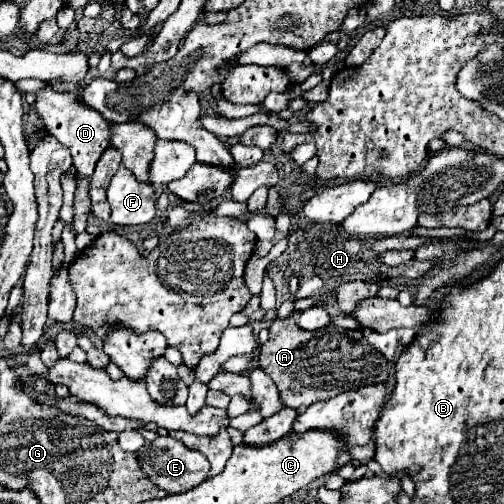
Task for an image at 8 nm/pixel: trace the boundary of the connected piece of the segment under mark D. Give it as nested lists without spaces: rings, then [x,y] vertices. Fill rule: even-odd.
[[[18,80],[14,82],[18,92],[22,94],[34,94],[36,98],[36,112],[42,116],[42,122],[46,130],[56,136],[64,146],[70,148],[72,158],[74,158],[74,168],[78,172],[78,190],[76,190],[76,204],[74,204],[74,232],[84,232],[86,230],[86,220],[90,216],[90,198],[88,198],[88,176],[94,172],[94,166],[100,158],[100,154],[106,150],[110,144],[110,134],[108,134],[108,122],[94,112],[94,108],[86,108],[82,104],[82,98],[74,92],[56,92],[50,84],[42,80]]]

